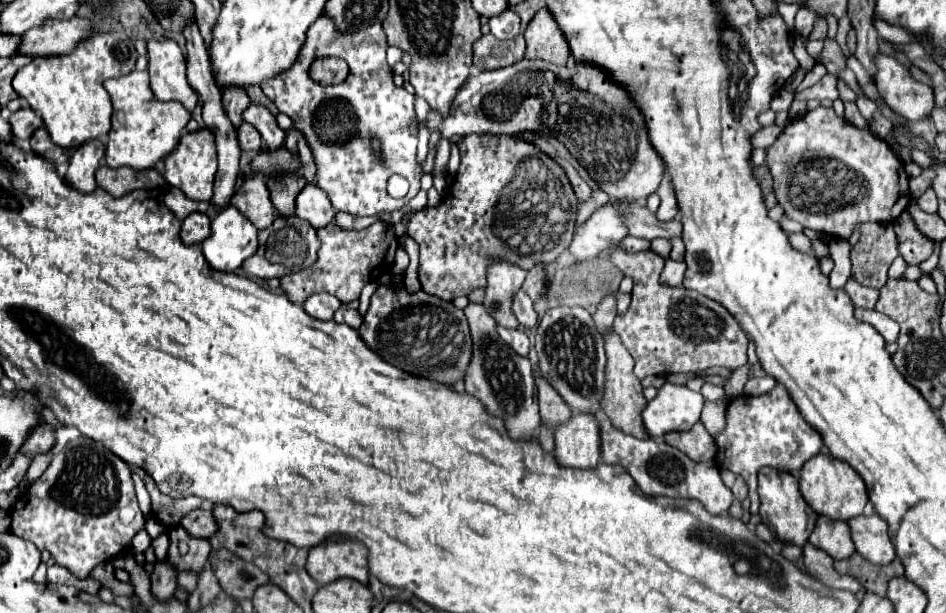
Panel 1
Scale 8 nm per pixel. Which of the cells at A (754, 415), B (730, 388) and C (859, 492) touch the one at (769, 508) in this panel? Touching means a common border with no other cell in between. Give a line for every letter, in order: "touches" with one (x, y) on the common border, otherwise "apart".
A: touches (756, 481)
B: apart
C: touches (803, 497)

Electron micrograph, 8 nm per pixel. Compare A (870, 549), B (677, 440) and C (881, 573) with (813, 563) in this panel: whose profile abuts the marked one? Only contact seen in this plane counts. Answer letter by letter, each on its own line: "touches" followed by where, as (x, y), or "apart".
A: apart
B: apart
C: touches (846, 574)

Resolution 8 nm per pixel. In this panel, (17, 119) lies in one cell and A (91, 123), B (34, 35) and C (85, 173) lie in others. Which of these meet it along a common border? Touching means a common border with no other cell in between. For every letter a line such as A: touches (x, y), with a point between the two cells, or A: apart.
A: touches (37, 113)
B: apart
C: apart

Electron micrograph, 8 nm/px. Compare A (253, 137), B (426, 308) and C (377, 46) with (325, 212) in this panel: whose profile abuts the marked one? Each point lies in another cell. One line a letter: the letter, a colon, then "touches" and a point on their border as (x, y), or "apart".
A: apart
B: apart
C: touches (327, 196)

